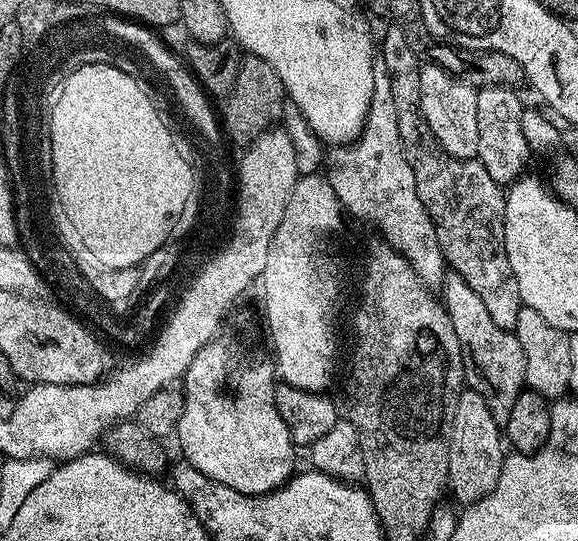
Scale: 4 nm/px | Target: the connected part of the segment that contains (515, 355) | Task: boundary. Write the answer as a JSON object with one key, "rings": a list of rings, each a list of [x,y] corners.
{"rings":[[[450,271],[443,276],[440,300],[446,306],[448,319],[452,319],[452,327],[460,339],[460,347],[464,354],[462,368],[465,384],[480,395],[484,395],[492,411],[492,417],[500,427],[505,427],[508,423],[508,414],[512,412],[512,403],[516,403],[518,394],[527,388],[524,347],[520,347],[518,336],[513,331],[496,327],[480,295],[472,291],[472,287],[459,273]]]}

